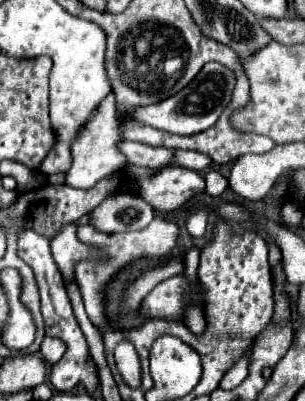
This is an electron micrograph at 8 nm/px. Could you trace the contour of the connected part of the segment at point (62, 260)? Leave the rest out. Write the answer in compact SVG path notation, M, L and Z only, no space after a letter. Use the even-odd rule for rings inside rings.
M63 226L55 240L51 238L51 252L53 252L53 258L61 270L61 274L71 280L73 278L73 266L77 260L83 260L87 256L93 258L95 250L91 246L85 246L77 240L75 236L75 226Z

